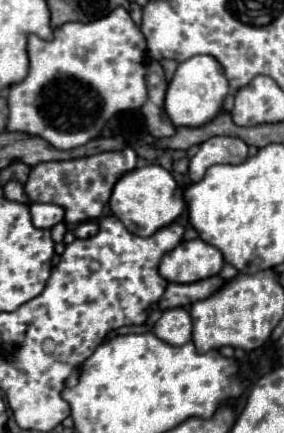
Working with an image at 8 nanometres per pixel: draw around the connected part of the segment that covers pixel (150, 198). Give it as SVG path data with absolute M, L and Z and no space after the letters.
M145 165L125 173L113 187L109 207L129 231L135 235L153 235L153 231L173 223L177 215L183 211L185 203L181 199L181 191L173 179L173 175L161 165Z

